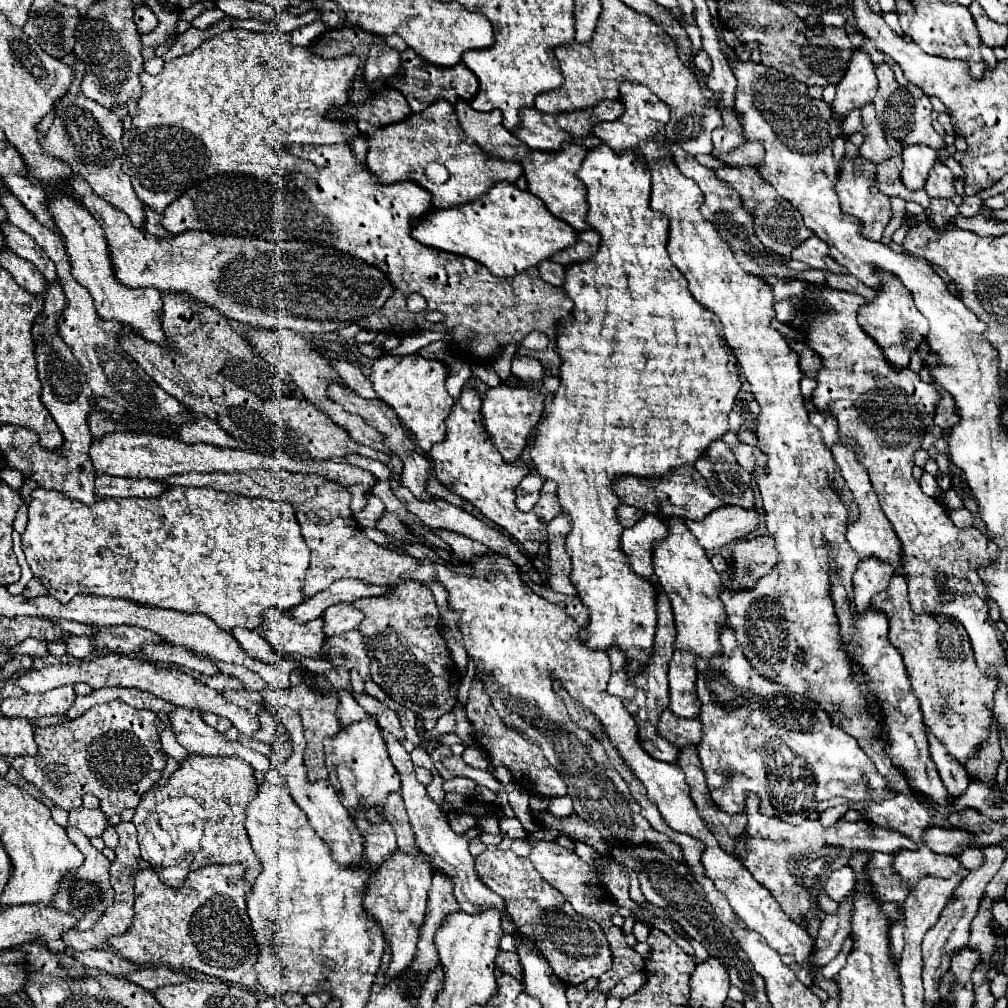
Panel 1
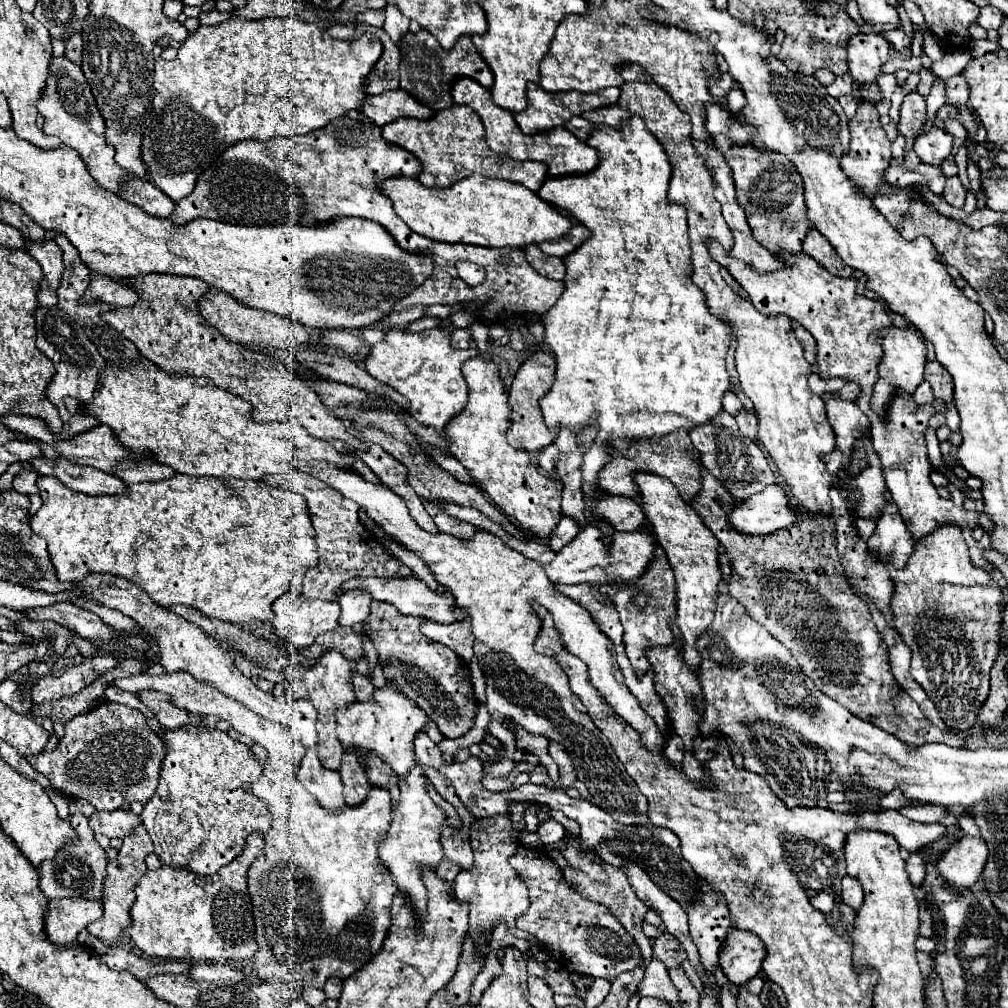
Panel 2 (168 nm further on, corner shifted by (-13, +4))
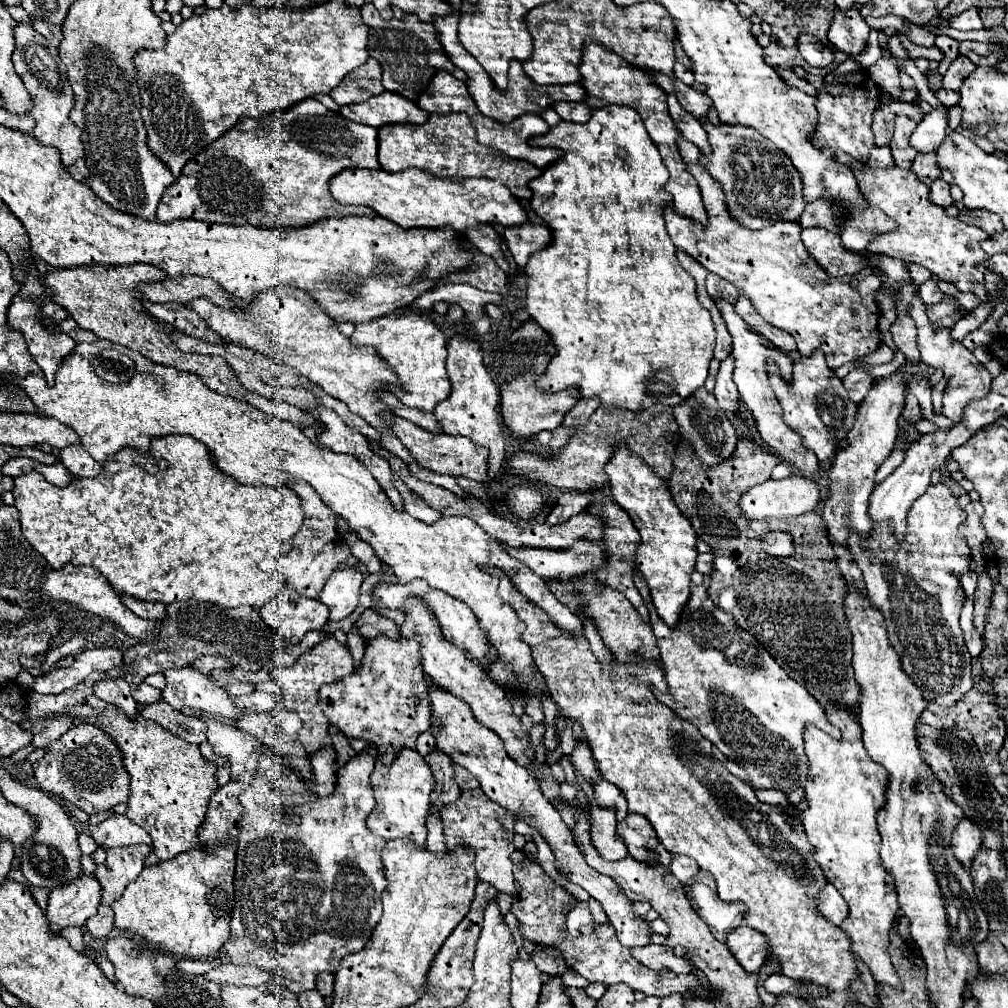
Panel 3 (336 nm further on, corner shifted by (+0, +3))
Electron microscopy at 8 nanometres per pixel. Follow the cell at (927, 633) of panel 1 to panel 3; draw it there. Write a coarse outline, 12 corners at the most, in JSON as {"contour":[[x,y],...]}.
{"contour":[[944,483],[848,549],[928,703],[974,685],[970,549]]}

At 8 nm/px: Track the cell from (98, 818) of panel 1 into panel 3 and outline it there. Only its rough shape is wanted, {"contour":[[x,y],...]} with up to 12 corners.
{"contour":[[110,815],[90,825],[104,849],[152,847],[150,835],[126,815]]}

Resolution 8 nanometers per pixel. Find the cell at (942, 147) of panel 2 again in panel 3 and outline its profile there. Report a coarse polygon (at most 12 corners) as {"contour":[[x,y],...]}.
{"contour":[[942,109],[924,115],[910,137],[920,153],[934,153],[946,137],[948,115]]}

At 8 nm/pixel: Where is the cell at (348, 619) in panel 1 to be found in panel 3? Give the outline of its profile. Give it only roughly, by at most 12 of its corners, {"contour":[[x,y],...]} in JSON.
{"contour":[[338,567],[318,601],[340,621],[356,609],[364,573]]}

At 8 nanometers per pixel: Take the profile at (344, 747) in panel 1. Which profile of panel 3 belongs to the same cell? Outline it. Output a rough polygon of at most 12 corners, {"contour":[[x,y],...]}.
{"contour":[[374,637],[318,707],[378,753],[430,729],[420,643]]}

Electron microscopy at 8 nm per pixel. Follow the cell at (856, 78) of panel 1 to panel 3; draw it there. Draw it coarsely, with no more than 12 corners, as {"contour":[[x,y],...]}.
{"contour":[[856,7],[834,13],[828,39],[854,57],[870,27]]}

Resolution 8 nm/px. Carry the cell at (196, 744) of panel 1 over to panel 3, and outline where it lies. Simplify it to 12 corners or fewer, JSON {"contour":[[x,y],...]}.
{"contour":[[100,679],[94,695],[134,719],[136,703],[124,679]]}

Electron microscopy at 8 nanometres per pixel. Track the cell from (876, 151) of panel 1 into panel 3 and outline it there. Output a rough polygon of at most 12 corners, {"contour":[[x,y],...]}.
{"contour":[[876,147],[870,153],[870,167],[892,167],[890,147]]}

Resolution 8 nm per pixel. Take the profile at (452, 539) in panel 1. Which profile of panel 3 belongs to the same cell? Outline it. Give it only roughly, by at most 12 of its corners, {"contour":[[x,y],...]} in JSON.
{"contour":[[398,477],[396,489],[404,499],[404,509],[424,521],[434,523],[442,513],[426,505]]}

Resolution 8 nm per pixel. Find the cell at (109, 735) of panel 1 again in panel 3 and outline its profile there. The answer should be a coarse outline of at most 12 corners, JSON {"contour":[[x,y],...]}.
{"contour":[[72,725],[32,767],[38,789],[88,815],[130,779],[102,729]]}

